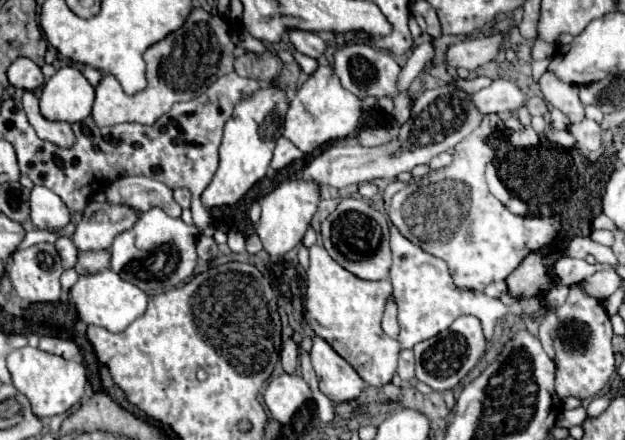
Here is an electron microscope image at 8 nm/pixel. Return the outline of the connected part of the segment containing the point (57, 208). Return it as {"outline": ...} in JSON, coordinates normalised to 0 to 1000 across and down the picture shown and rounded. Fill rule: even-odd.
{"outline":[[[54,423],[48,468],[51,468],[48,495],[61,523],[93,527],[115,500],[115,486],[112,477],[106,477],[106,464],[70,423]]]}

